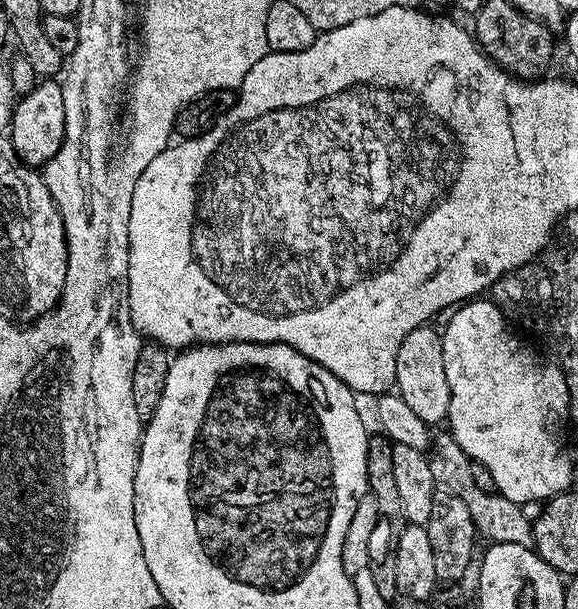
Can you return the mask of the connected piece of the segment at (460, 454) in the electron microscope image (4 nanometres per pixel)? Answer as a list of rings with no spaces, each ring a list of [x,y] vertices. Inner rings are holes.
[[[440,428],[431,435],[431,447],[428,463],[437,487],[462,498],[470,511],[477,533],[488,538],[491,543],[512,543],[531,549],[534,545],[533,523],[522,514],[521,505],[506,500],[501,494],[482,492],[471,475],[472,462],[464,449],[454,440],[451,431]]]

